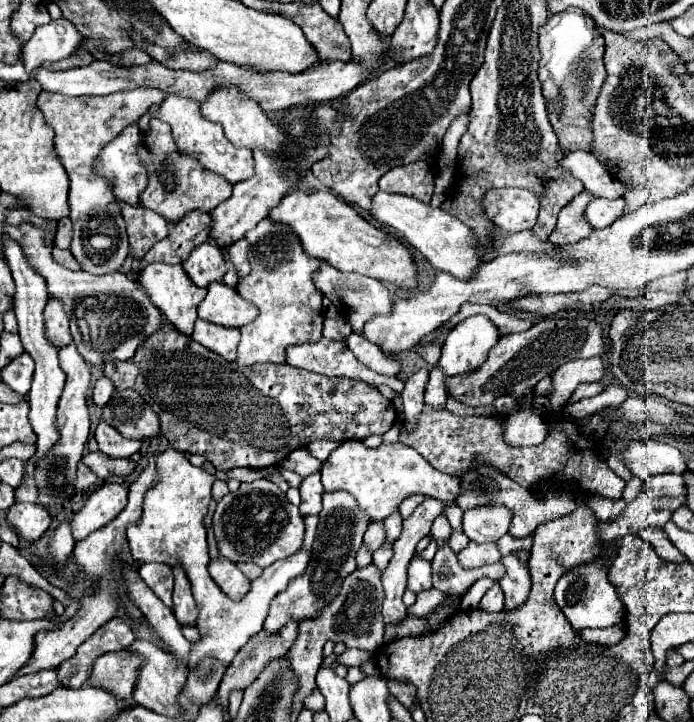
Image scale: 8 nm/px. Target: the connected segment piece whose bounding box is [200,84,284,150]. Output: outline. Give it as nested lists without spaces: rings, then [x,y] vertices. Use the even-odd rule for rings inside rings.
[[[234,84],[214,88],[206,100],[200,102],[200,114],[212,122],[220,122],[224,128],[226,138],[236,146],[236,148],[280,148],[284,144],[284,134],[272,120],[266,116],[266,112],[252,100],[242,94],[242,90]]]

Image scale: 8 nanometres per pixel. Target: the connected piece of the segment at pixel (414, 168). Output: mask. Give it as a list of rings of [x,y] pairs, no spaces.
[[[416,160],[406,166],[392,168],[380,178],[378,184],[382,192],[408,194],[428,204],[434,192],[434,174],[426,160]]]

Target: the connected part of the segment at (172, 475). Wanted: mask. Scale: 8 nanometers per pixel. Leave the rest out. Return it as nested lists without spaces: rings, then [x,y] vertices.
[[[168,448],[160,454],[156,468],[160,472],[160,484],[146,492],[140,524],[128,526],[126,532],[132,556],[138,562],[162,562],[170,568],[180,566],[186,572],[192,584],[194,600],[200,608],[196,628],[202,634],[200,642],[192,646],[192,664],[196,664],[200,656],[216,656],[218,660],[224,660],[224,664],[230,664],[236,652],[262,630],[272,598],[286,590],[292,578],[306,572],[312,558],[312,548],[300,548],[296,554],[268,566],[264,574],[252,582],[250,592],[242,600],[230,600],[208,574],[208,544],[202,520],[204,508],[208,508],[212,500],[212,484],[216,480],[214,474],[192,466],[184,452],[178,452],[174,448]]]

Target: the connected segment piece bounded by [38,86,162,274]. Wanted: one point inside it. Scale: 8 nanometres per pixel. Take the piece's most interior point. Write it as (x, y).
(82, 125)

